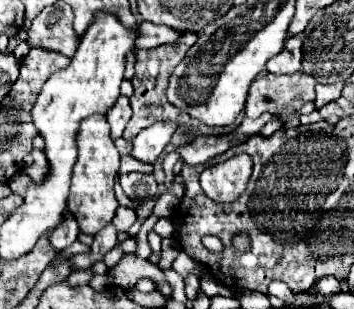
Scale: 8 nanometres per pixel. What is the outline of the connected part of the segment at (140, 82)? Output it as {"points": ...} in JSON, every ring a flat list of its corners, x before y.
{"points":[[181,32,181,40,177,40,177,44,165,44,161,48,151,48,151,50,139,50,133,48,135,52,135,76,131,78,133,84,133,96,131,96,131,108,133,108,133,116,123,132,125,140,133,140,143,128,147,128,149,124,157,122,157,120,169,120,177,124,177,130,183,132,189,124,189,114,181,112,179,108,175,108,173,104,167,102,165,98,165,90,167,90,167,82,169,76,173,72,173,68,185,58,187,50,191,48,191,44,197,42,197,34,195,32]]}

